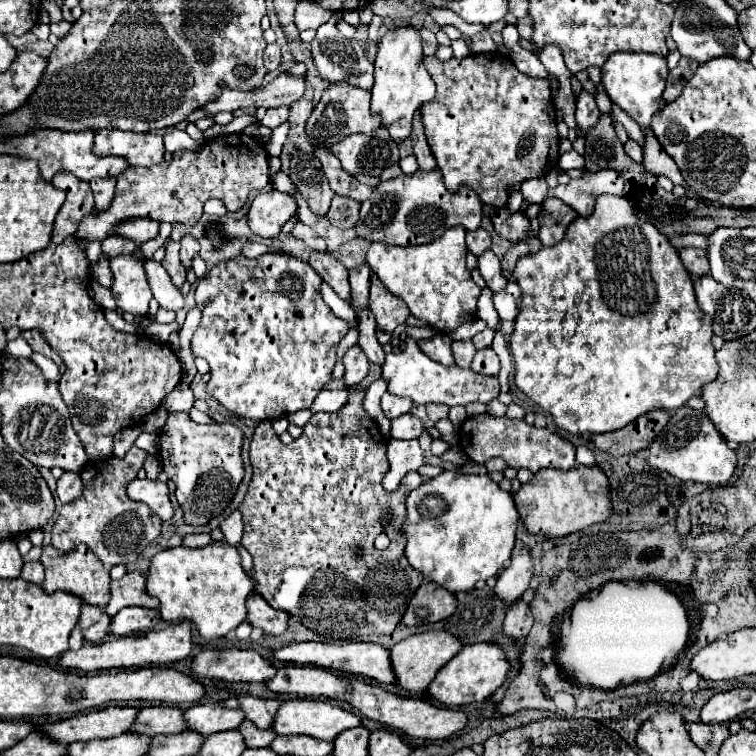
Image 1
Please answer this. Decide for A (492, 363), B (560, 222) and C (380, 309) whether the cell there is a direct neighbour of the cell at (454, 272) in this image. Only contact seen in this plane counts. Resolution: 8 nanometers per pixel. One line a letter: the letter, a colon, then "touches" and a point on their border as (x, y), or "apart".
A: apart
B: apart
C: touches (392, 292)

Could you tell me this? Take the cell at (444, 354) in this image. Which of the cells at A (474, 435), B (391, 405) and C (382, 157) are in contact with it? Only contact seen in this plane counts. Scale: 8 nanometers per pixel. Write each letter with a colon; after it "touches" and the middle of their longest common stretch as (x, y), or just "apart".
A: apart
B: apart
C: apart

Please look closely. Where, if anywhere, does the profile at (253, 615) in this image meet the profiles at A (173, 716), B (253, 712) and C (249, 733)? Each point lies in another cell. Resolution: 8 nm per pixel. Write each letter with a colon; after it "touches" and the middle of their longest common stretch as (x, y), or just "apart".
A: apart
B: apart
C: apart

